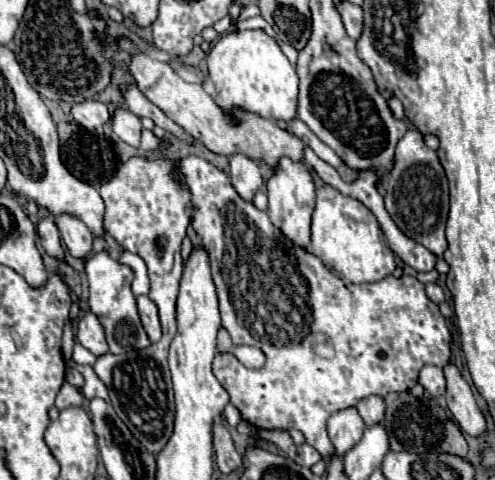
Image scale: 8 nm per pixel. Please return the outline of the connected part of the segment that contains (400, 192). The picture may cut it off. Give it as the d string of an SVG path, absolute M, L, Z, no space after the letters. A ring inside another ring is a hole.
M417 129L405 133L405 137L397 143L395 151L395 165L387 175L387 193L385 193L385 207L395 221L395 225L411 239L427 247L439 257L439 274L447 274L449 265L443 263L443 253L447 249L445 239L445 221L449 213L449 185L445 171L437 159L437 153L423 143L423 135Z

